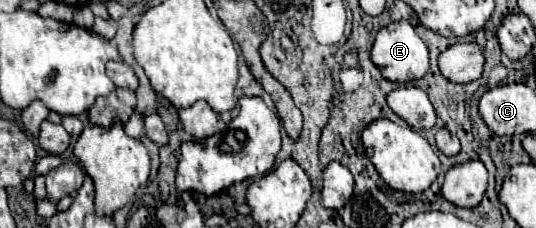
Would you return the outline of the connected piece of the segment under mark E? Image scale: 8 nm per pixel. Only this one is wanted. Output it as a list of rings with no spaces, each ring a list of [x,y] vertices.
[[[395,21],[377,33],[371,49],[371,61],[377,65],[377,69],[387,81],[407,83],[413,79],[421,79],[427,73],[429,51],[427,51],[427,45],[419,39],[415,29],[407,21]]]

